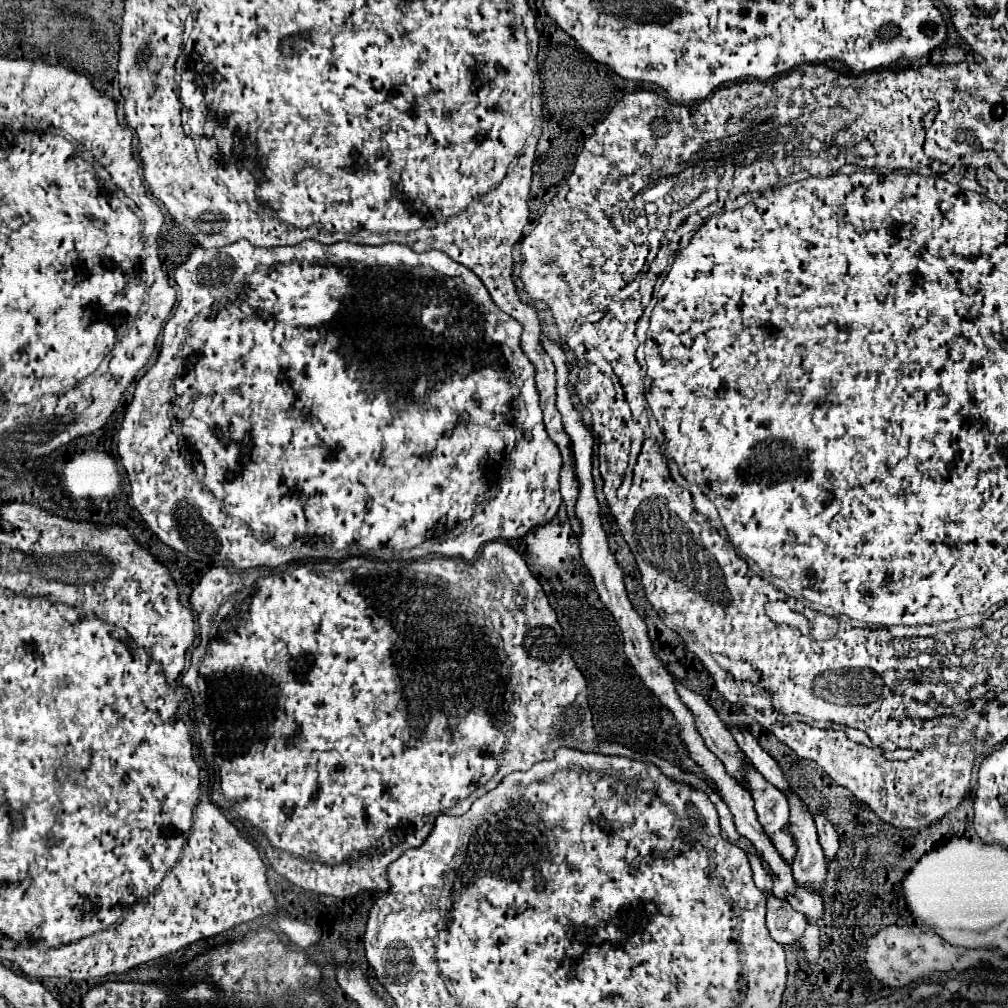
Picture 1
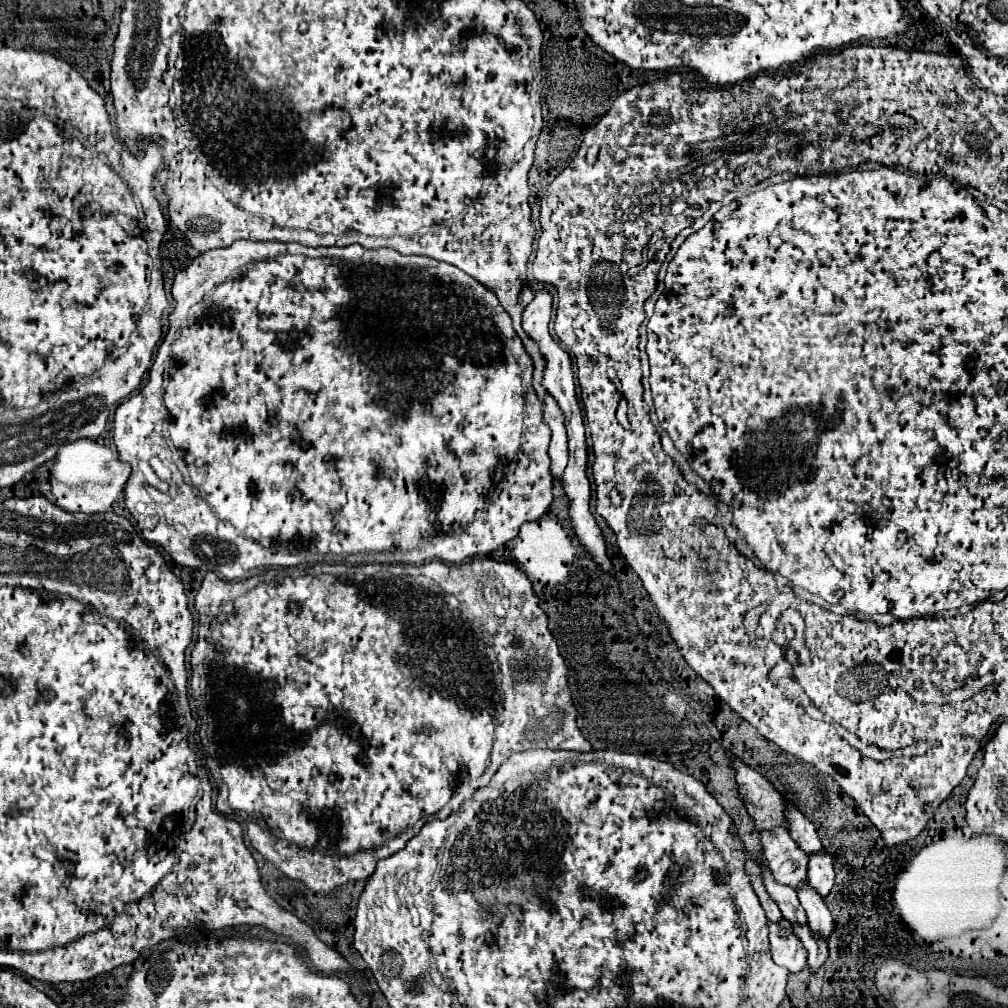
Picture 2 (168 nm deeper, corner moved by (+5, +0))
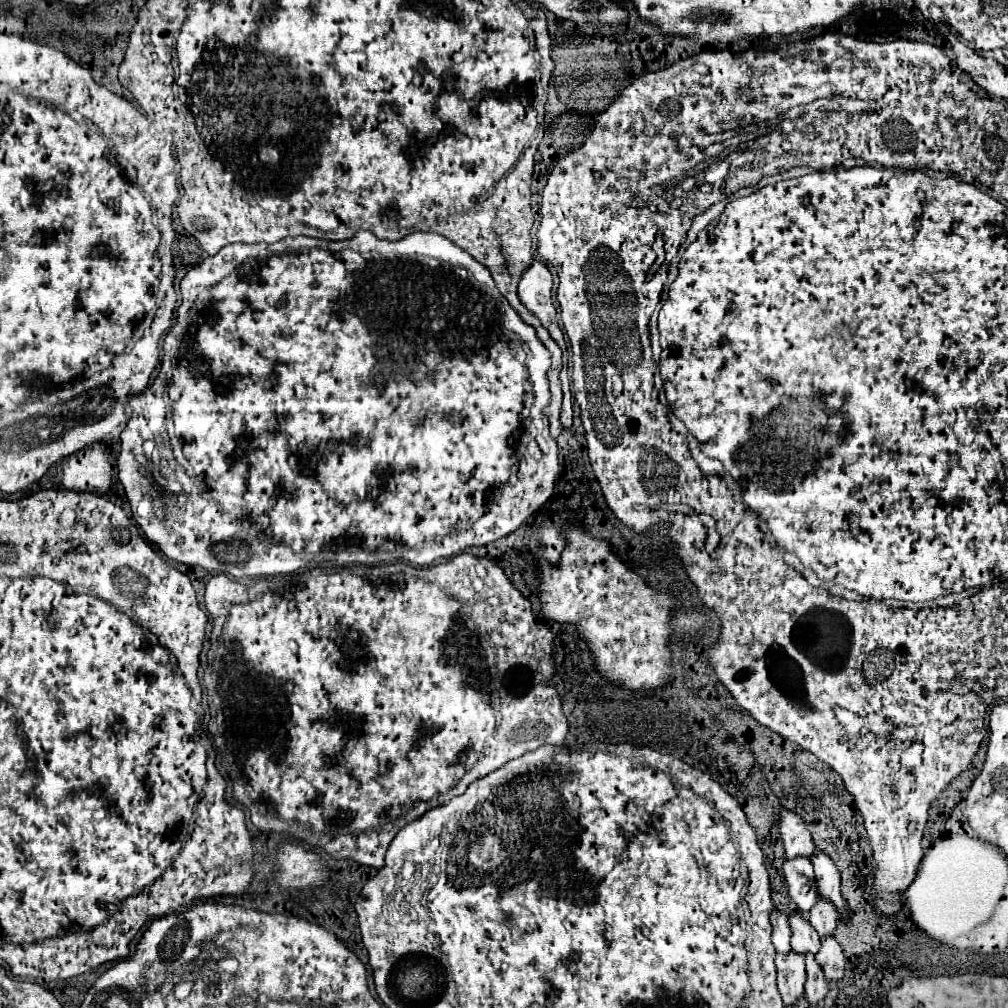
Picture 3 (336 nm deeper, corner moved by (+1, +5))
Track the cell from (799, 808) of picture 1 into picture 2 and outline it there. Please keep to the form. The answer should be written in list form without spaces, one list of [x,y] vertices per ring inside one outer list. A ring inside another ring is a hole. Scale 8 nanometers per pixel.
[[[809,885],[799,889],[799,901],[801,901],[803,909],[807,911],[807,917],[809,917],[807,925],[809,925],[811,933],[827,941],[829,935],[833,933],[833,919],[829,915],[825,901],[819,895],[815,895],[815,891]]]

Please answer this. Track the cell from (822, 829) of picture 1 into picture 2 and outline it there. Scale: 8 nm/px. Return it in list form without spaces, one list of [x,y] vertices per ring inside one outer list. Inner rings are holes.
[[[827,851],[819,853],[819,855],[811,855],[809,857],[809,885],[813,891],[817,891],[823,899],[829,895],[831,887],[833,887],[833,859]]]

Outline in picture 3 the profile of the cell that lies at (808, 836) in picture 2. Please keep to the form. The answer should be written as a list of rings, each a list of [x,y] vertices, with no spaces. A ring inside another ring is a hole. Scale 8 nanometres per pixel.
[[[815,850],[813,858],[811,858],[813,866],[815,866],[815,878],[817,878],[817,890],[821,894],[827,894],[827,898],[831,898],[841,914],[841,918],[847,914],[847,904],[841,898],[839,892],[839,870],[835,866],[835,862],[823,852],[823,850]]]

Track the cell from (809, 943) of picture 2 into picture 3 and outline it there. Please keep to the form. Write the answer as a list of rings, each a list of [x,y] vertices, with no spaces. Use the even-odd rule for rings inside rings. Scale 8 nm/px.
[[[807,954],[807,982],[805,982],[805,994],[811,1004],[817,1004],[827,994],[827,980],[823,976],[823,970],[819,962],[815,960],[815,954]]]

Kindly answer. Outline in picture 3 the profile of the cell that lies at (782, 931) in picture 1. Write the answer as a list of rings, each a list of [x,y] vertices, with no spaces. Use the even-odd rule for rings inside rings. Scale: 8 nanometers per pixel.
[[[793,950],[787,954],[777,954],[777,988],[783,996],[785,1004],[793,1004],[803,994],[805,984],[805,956],[795,954]]]

